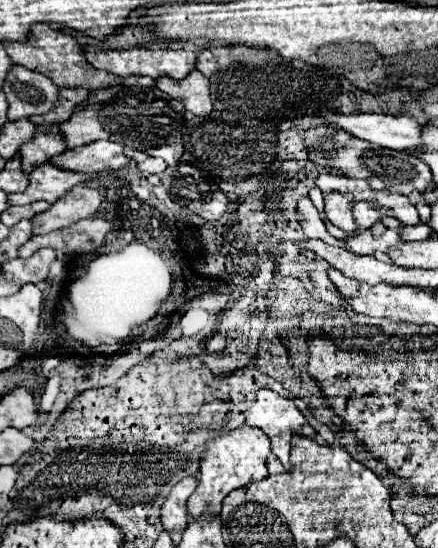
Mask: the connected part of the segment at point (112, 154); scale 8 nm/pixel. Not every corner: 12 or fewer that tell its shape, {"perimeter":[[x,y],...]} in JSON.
{"perimeter":[[92,141],[52,157],[58,169],[94,173],[120,169],[124,145]]}

